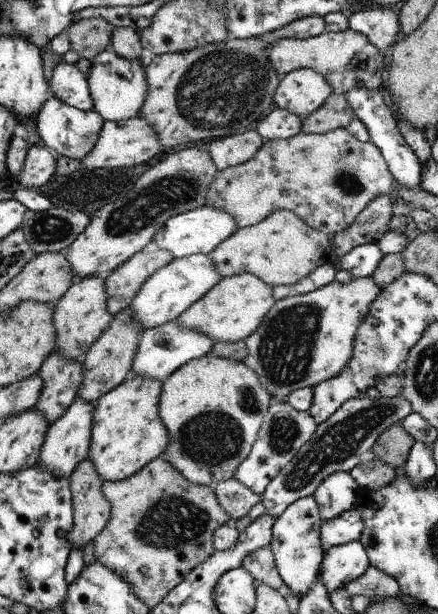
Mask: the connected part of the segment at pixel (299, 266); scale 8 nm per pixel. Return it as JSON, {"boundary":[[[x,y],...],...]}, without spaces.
{"boundary":[[[273,211],[269,218],[254,226],[238,228],[209,256],[217,264],[222,277],[244,273],[256,275],[270,287],[294,285],[301,282],[318,267],[335,265],[331,237],[317,228],[310,228],[304,220],[290,211]]]}

